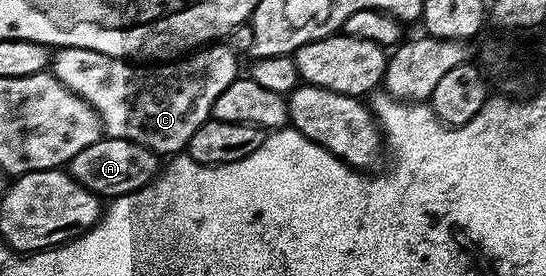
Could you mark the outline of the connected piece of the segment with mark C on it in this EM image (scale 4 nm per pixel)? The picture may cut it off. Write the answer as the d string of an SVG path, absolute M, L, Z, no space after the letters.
M211 42L191 51L185 58L162 62L157 67L127 62L123 57L100 54L96 50L58 48L52 56L52 75L68 91L75 92L80 99L88 102L88 106L92 106L103 122L105 135L136 142L159 154L178 154L185 149L192 134L200 130L203 122L211 119L210 111L216 98L220 98L220 94L224 94L224 90L228 90L228 86L239 79L238 59L239 53L226 42Z

